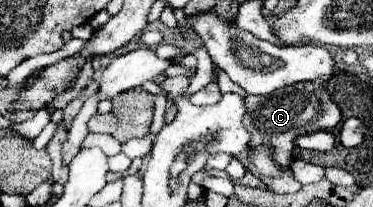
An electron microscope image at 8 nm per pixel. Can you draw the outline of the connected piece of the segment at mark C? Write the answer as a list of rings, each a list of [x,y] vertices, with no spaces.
[[[313,81],[295,83],[269,95],[247,95],[245,101],[247,101],[247,115],[243,125],[251,133],[249,147],[271,145],[275,149],[275,159],[285,167],[293,163],[293,147],[299,135],[333,129],[341,121],[339,107],[331,101],[325,87]]]

